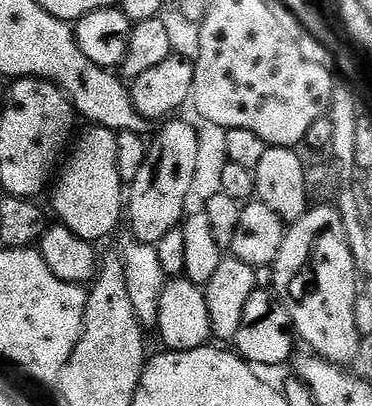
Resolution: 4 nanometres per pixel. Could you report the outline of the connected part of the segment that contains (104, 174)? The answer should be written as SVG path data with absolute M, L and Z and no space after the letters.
M90 127L87 130L79 141L77 138L73 142L72 152L65 158L66 166L64 161L53 182L52 193L54 189L54 213L58 216L55 218L80 239L98 243L101 237L108 236L117 227L121 217L123 220L124 182L116 167L118 134L113 129Z

